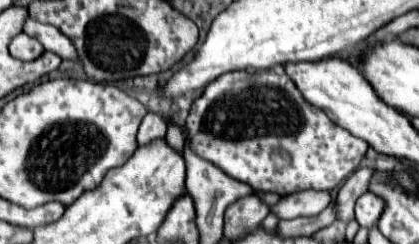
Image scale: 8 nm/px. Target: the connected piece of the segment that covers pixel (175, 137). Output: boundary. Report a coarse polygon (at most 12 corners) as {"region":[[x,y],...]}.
{"region":[[169,124],[165,139],[171,149],[184,154],[181,130]]}

